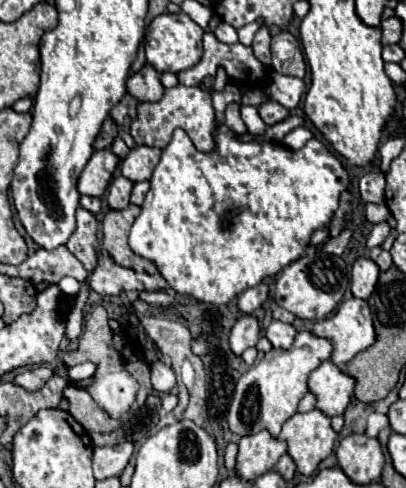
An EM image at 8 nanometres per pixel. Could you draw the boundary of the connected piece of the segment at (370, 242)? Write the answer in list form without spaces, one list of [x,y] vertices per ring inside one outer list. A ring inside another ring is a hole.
[[[381,222],[381,224],[375,224],[373,226],[373,230],[371,230],[371,234],[369,234],[369,238],[367,238],[367,242],[365,242],[365,248],[367,248],[367,252],[371,250],[371,248],[375,248],[375,246],[381,246],[383,242],[385,242],[385,238],[389,236],[389,224],[387,222]]]

